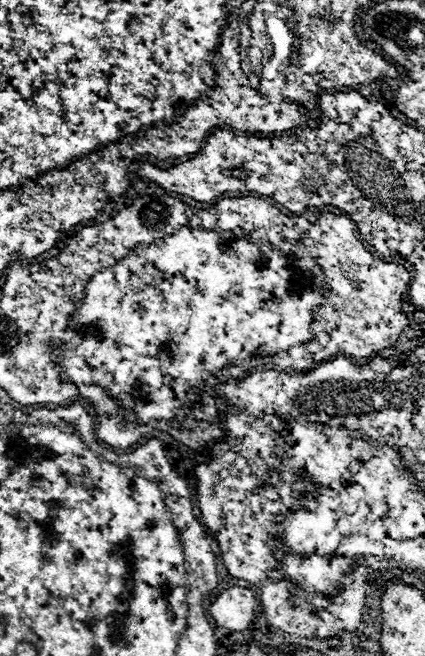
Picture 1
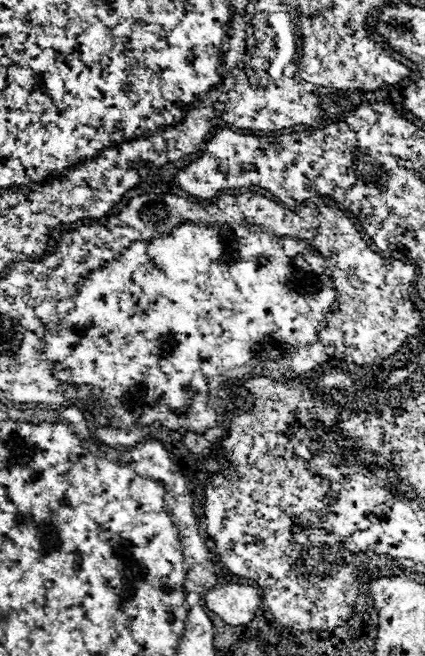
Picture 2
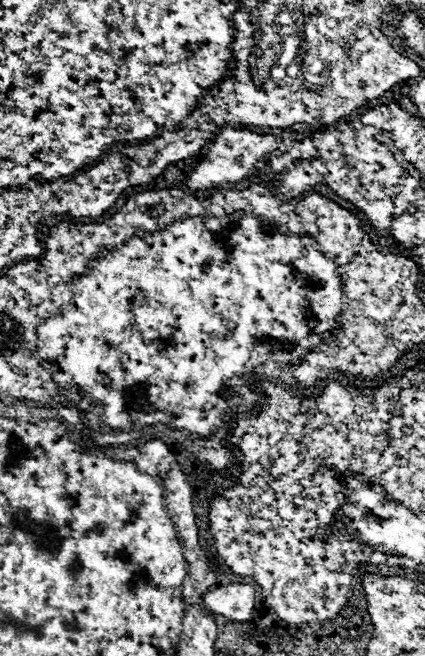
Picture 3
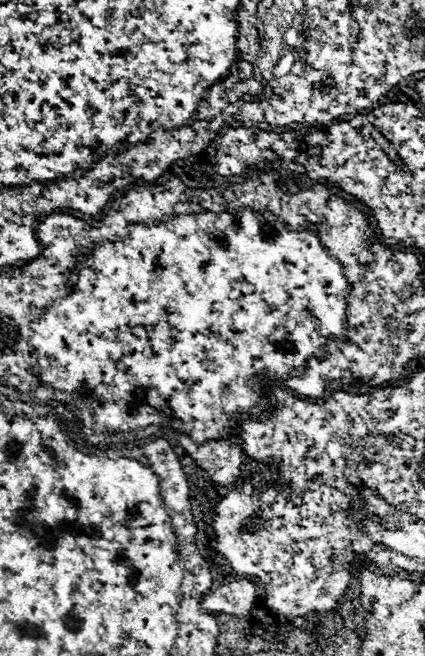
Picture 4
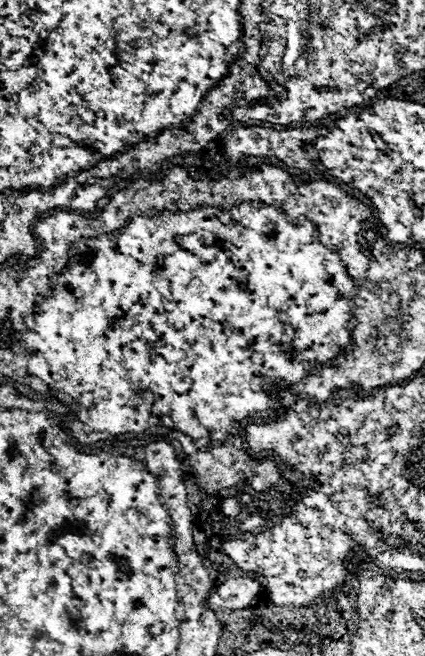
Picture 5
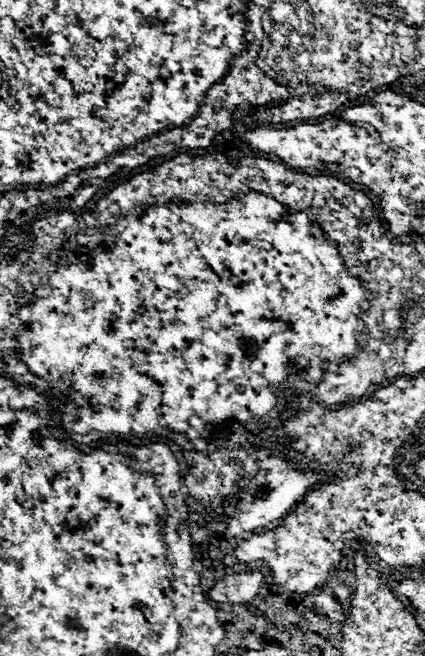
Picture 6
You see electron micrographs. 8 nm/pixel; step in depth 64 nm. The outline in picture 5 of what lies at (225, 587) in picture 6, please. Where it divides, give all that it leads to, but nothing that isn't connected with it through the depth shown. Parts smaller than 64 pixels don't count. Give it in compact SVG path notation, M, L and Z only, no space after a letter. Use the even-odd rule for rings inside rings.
M228 578L210 594L208 602L230 610L242 610L250 606L258 590L260 582L256 578Z

